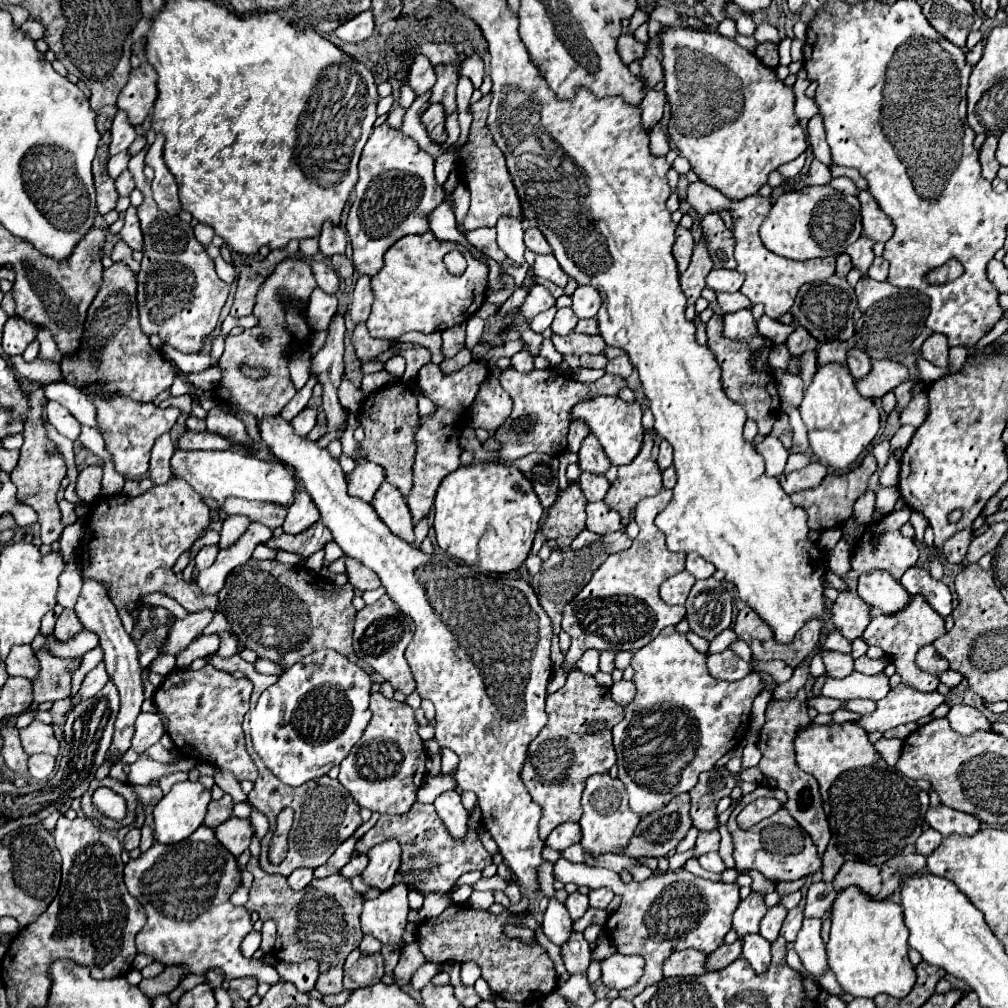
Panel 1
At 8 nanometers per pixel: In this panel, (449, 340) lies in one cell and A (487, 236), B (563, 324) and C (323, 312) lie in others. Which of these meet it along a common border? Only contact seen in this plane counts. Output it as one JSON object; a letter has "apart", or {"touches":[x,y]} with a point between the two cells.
{"A":"apart","B":"apart","C":"apart"}

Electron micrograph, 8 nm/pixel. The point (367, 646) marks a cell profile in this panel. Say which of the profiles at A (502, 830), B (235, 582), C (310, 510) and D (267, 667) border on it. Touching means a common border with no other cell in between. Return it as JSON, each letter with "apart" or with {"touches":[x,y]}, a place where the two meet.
{"A":{"touches":[411,638]},"B":{"touches":[352,637]},"C":"apart","D":"apart"}

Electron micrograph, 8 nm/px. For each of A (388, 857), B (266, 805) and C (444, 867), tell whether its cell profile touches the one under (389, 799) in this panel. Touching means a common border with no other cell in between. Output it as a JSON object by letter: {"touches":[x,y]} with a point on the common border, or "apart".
{"A":"apart","B":{"touches":[349,793]},"C":{"touches":[398,814]}}

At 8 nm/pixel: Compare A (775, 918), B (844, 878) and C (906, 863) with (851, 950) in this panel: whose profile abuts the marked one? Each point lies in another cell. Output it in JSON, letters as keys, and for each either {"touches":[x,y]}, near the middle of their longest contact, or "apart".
{"A":"apart","B":{"touches":[857,887]},"C":{"touches":[881,899]}}

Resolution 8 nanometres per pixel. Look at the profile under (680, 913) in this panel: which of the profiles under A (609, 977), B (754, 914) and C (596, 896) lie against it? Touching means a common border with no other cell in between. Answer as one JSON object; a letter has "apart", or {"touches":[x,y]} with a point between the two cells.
{"A":{"touches":[643,968]},"B":{"touches":[732,914]},"C":{"touches":[605,887]}}

